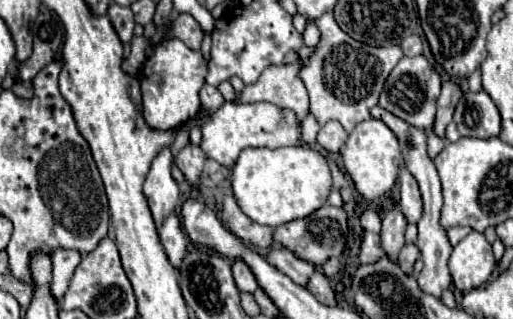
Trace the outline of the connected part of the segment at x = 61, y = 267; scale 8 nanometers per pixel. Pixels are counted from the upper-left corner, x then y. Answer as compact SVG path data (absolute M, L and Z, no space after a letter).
M55 249L53 251L53 265L55 265L55 297L59 301L63 299L63 293L67 291L71 273L81 263L83 255L77 249Z

